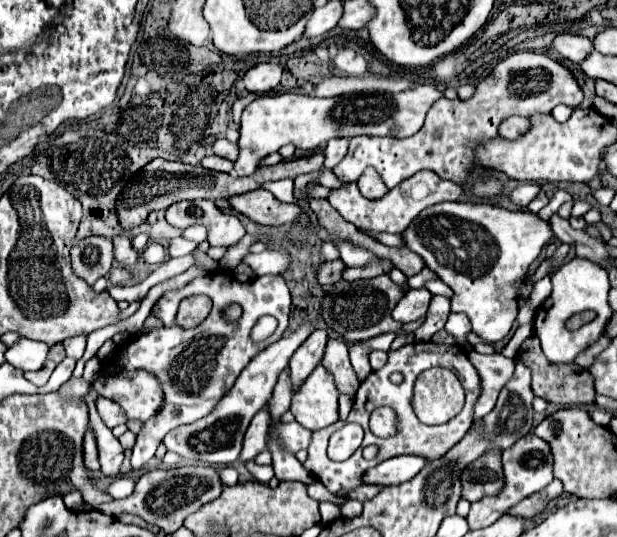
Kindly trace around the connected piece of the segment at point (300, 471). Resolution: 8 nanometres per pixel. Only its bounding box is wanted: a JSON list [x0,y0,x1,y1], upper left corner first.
[268,440,314,484]

